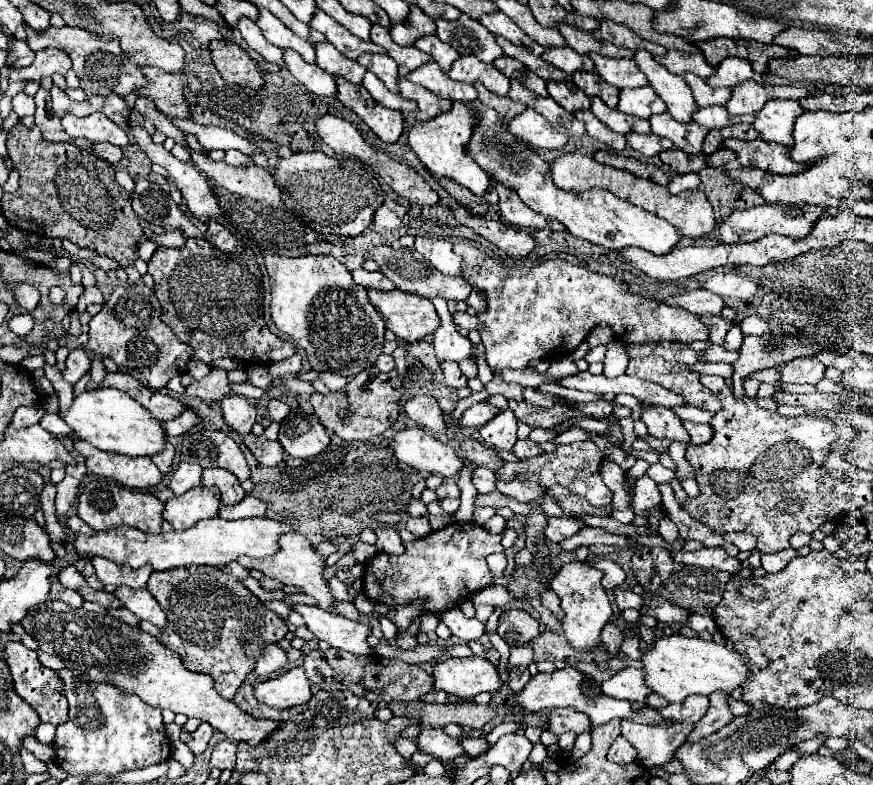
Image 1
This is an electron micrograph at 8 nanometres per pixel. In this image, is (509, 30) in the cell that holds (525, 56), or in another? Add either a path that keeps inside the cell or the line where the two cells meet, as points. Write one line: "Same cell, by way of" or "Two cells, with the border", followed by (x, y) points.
Two cells, with the border (495, 36), (508, 39), (511, 43), (518, 46), (523, 45), (533, 55), (542, 57)

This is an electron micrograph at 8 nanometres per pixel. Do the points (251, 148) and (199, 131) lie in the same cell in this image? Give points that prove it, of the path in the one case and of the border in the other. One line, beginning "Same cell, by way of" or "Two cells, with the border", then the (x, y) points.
Same cell, by way of (225, 139)

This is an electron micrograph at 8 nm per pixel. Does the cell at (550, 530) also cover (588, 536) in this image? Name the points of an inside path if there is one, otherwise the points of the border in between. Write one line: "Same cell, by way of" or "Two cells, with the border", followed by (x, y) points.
Two cells, with the border (559, 544), (561, 541), (564, 541), (565, 539), (570, 539), (571, 537), (573, 537), (573, 535), (580, 533), (581, 529), (584, 529), (586, 526)

